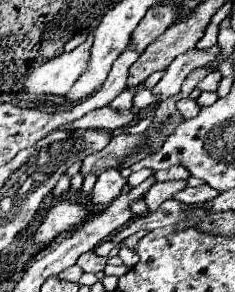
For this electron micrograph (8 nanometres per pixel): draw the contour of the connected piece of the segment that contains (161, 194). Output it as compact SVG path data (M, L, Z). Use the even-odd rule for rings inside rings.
M178 180L178 182L156 182L152 188L150 188L150 192L146 194L146 204L148 204L148 210L150 212L154 212L154 210L158 210L158 206L162 204L162 202L166 202L166 200L170 200L176 192L180 192L180 190L184 190L186 188L186 180Z

